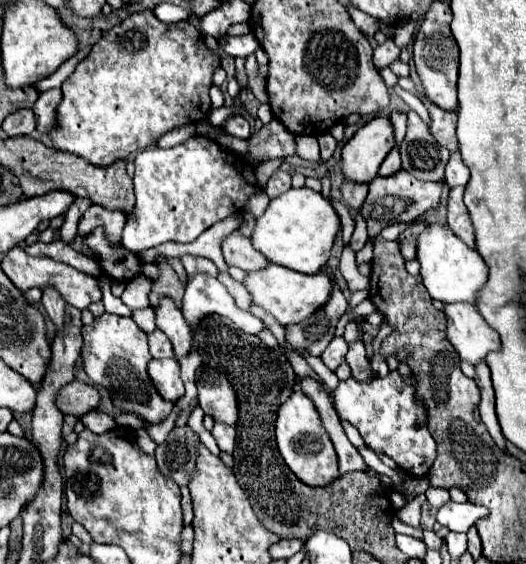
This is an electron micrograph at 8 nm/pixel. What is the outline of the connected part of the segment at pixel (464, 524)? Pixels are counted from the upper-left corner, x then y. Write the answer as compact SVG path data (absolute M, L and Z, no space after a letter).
M447 502L437 510L437 522L441 526L447 526L451 532L467 532L481 516L487 516L487 510L471 502Z

